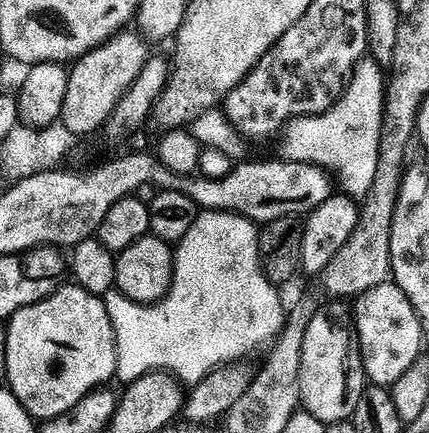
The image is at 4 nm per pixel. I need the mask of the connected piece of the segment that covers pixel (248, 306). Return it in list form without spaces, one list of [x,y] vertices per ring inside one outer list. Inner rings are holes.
[[[204,211],[200,213],[197,217],[195,225],[185,234],[185,237],[182,238],[178,248],[175,252],[175,261],[174,261],[174,279],[170,285],[168,292],[166,293],[166,300],[161,301],[159,304],[151,306],[145,306],[139,302],[129,300],[126,295],[117,294],[113,300],[106,299],[104,301],[105,307],[107,308],[107,314],[111,318],[113,324],[113,329],[116,333],[120,335],[131,336],[130,330],[139,330],[143,332],[145,340],[143,340],[143,346],[147,348],[175,348],[175,352],[195,352],[195,372],[207,372],[208,374],[216,372],[219,369],[234,365],[233,354],[243,354],[248,357],[250,353],[252,354],[257,348],[267,345],[269,342],[274,343],[282,333],[287,317],[287,308],[284,307],[281,298],[277,292],[278,287],[272,283],[268,277],[264,274],[264,271],[261,267],[260,257],[257,255],[251,256],[248,260],[241,260],[240,256],[235,254],[231,256],[229,250],[225,247],[225,243],[231,244],[233,246],[237,245],[239,242],[239,236],[241,231],[245,234],[249,233],[253,229],[252,223],[246,221],[235,214],[228,214],[223,212],[213,212],[213,211]]]

